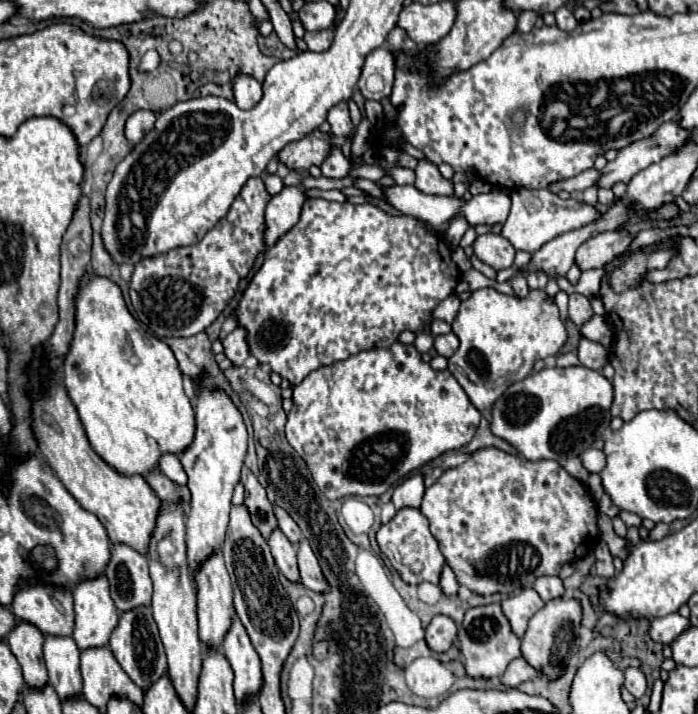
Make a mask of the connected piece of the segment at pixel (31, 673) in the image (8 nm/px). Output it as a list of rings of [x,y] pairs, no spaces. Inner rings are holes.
[[[18,620],[6,636],[6,642],[22,666],[24,682],[30,682],[30,686],[42,686],[42,682],[48,682],[46,666],[42,662],[44,634],[34,624]]]

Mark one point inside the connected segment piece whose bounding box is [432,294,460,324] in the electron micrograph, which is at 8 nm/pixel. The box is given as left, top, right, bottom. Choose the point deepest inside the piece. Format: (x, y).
(446, 310)

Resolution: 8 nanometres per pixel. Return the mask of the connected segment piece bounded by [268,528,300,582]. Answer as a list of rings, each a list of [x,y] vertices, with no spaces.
[[[276,528],[270,538],[268,544],[272,548],[272,556],[276,560],[276,566],[280,568],[280,572],[290,580],[290,582],[298,582],[298,566],[296,566],[296,546],[284,536],[284,532],[280,528]]]

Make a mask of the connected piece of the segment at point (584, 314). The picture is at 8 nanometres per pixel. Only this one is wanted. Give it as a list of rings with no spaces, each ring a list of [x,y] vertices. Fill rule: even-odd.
[[[570,294],[570,304],[568,304],[568,316],[576,326],[582,326],[590,316],[592,316],[592,308],[590,308],[590,300],[582,294]]]

